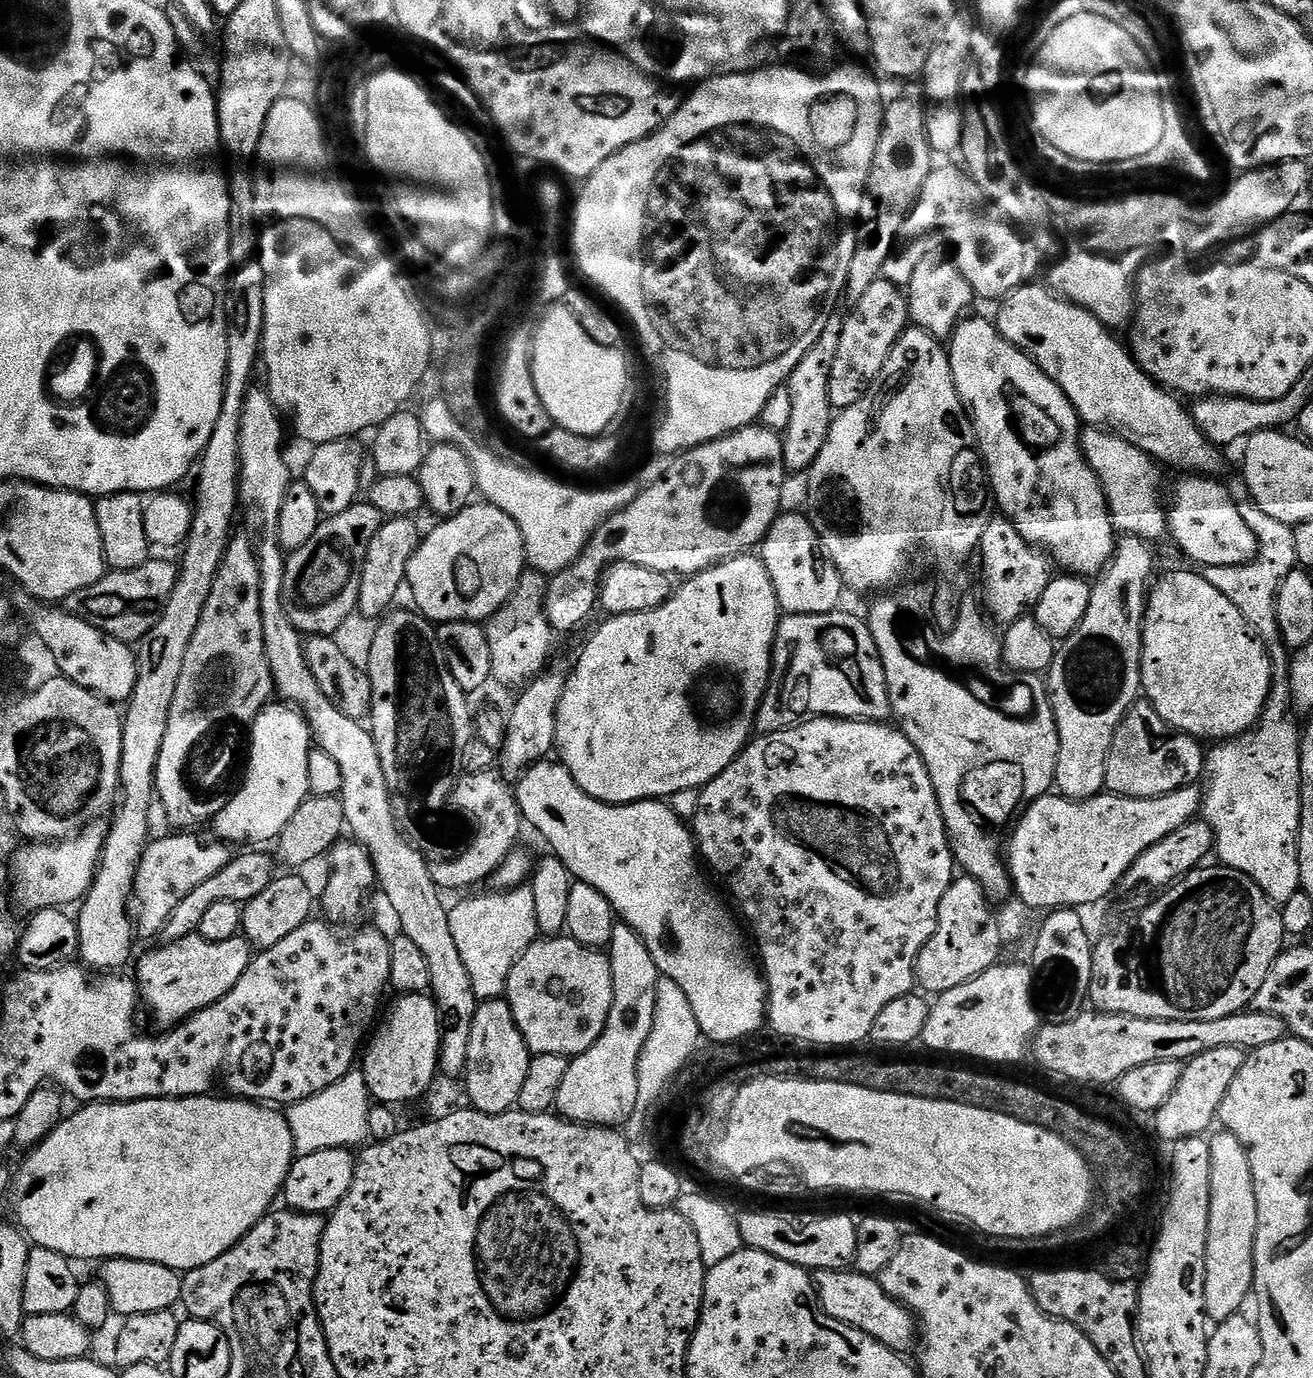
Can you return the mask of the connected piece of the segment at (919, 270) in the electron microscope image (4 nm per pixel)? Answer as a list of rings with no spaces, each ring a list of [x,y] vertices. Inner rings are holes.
[[[947,251],[928,252],[917,259],[914,274],[910,274],[906,295],[909,321],[941,342],[951,337],[961,320],[969,315],[968,307],[974,303],[970,282],[962,278],[962,270],[958,270]]]

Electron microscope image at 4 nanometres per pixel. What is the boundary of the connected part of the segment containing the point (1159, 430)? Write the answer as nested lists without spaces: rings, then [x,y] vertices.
[[[1025,282],[1004,297],[999,305],[1000,313],[994,316],[994,323],[1000,329],[1000,335],[1005,336],[1019,352],[1025,352],[1063,390],[1081,421],[1094,428],[1107,426],[1126,442],[1141,448],[1153,461],[1181,468],[1181,473],[1220,474],[1216,472],[1224,468],[1224,460],[1220,457],[1221,449],[1200,433],[1191,411],[1187,407],[1183,408],[1179,404],[1181,401],[1169,389],[1161,388],[1136,365],[1136,358],[1131,351],[1125,345],[1123,348],[1112,337],[1115,335],[1105,328],[1093,312],[1062,299],[1051,288],[1040,284]]]

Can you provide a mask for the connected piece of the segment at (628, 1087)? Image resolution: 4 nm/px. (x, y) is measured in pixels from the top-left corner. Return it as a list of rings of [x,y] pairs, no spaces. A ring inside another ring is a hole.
[[[617,923],[607,949],[614,978],[614,998],[606,1026],[590,1050],[569,1063],[562,1090],[558,1090],[555,1111],[574,1124],[619,1129],[634,1114],[638,1094],[638,1058],[654,1026],[656,984],[660,981],[658,966],[646,950],[646,942],[629,924]]]

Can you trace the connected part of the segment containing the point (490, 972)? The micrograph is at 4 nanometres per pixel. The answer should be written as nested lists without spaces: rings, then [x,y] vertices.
[[[521,886],[507,890],[488,890],[485,896],[472,896],[469,900],[460,900],[448,908],[450,935],[458,946],[458,954],[466,965],[466,974],[470,974],[470,986],[474,986],[477,1001],[501,999],[508,991],[510,970],[514,962],[538,938],[538,918],[534,918],[534,894],[531,887]]]

